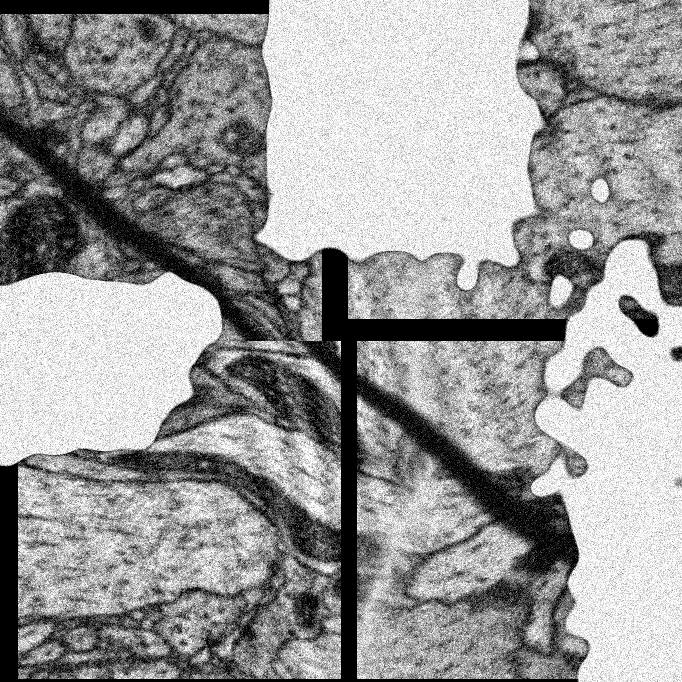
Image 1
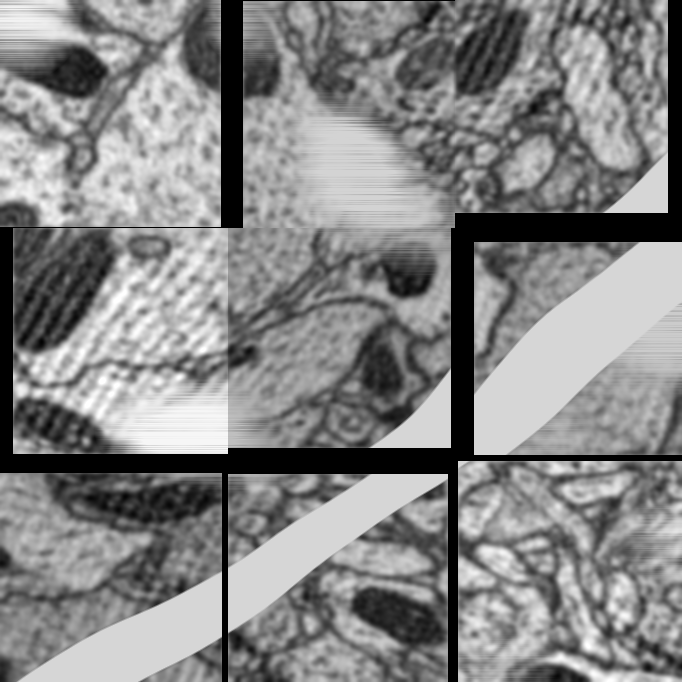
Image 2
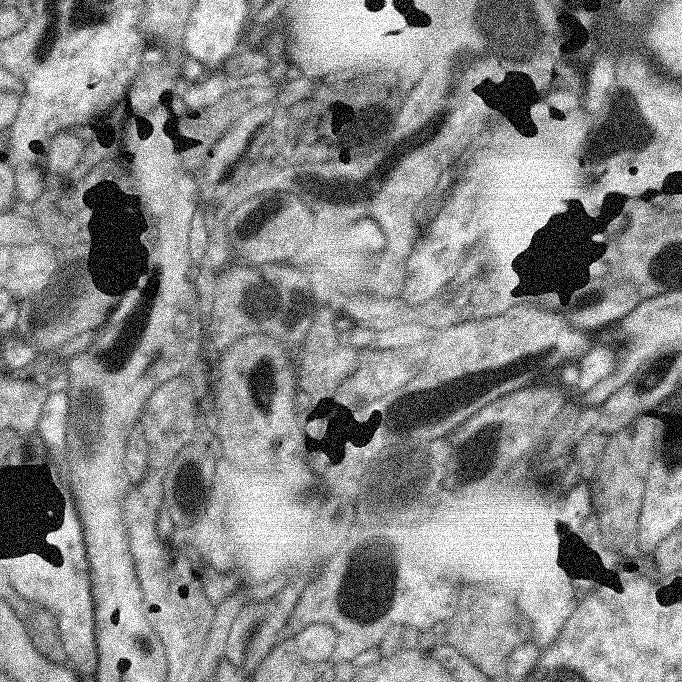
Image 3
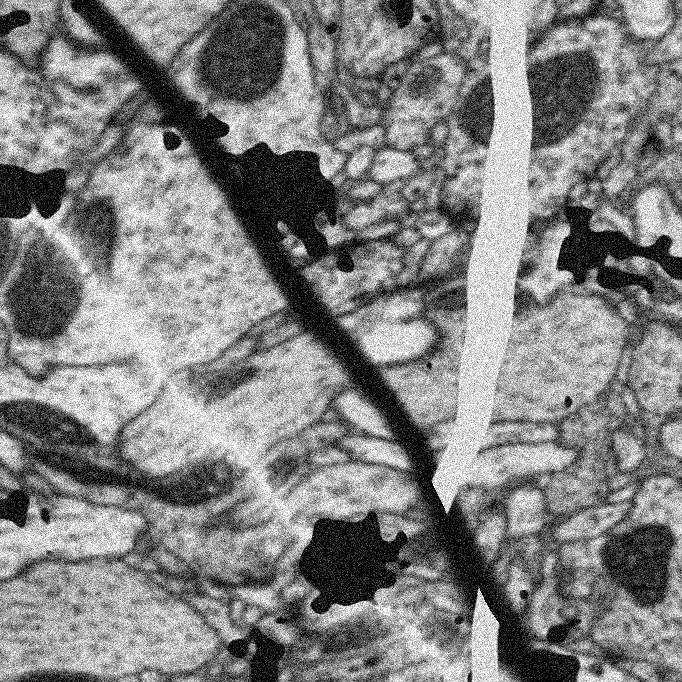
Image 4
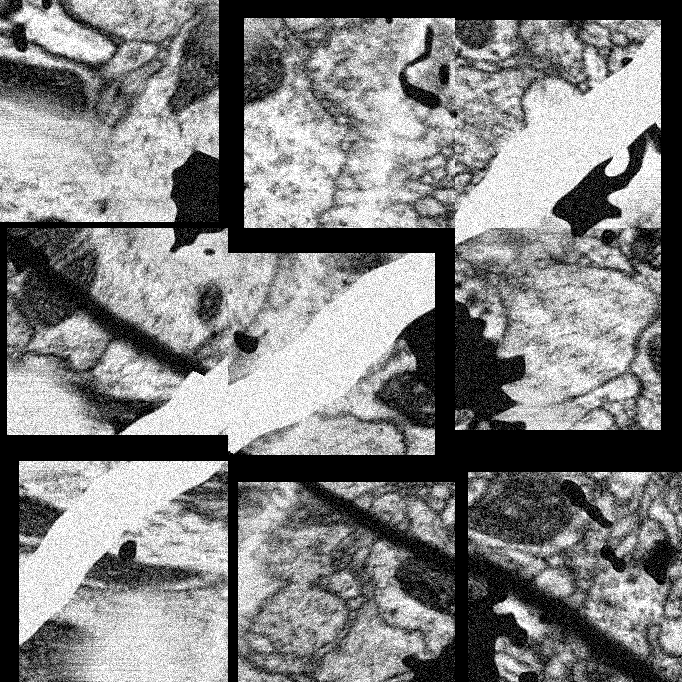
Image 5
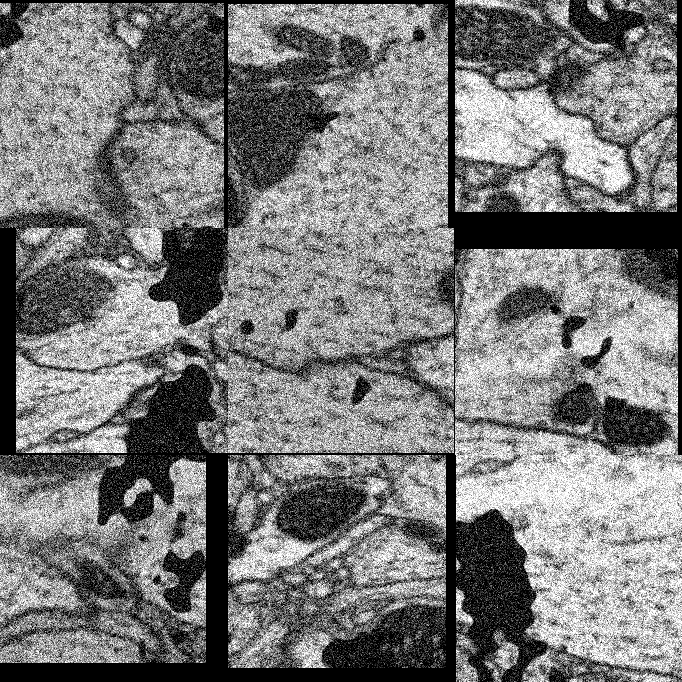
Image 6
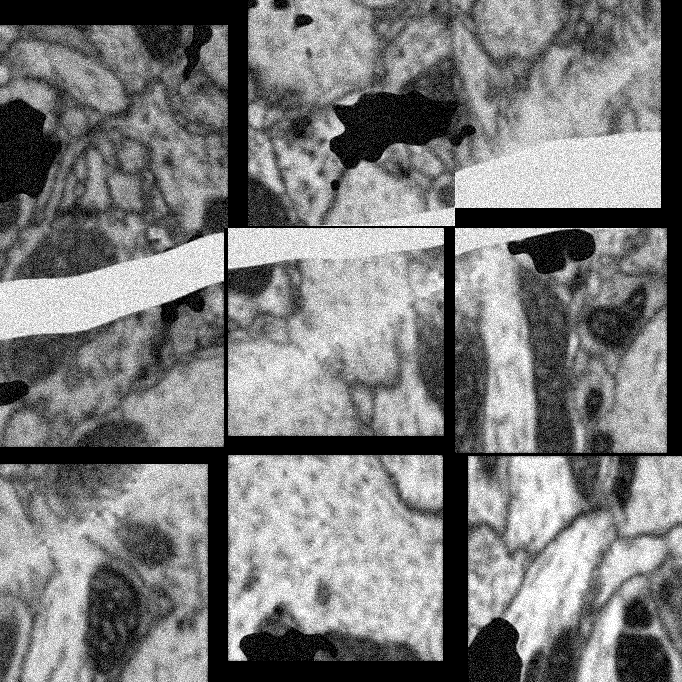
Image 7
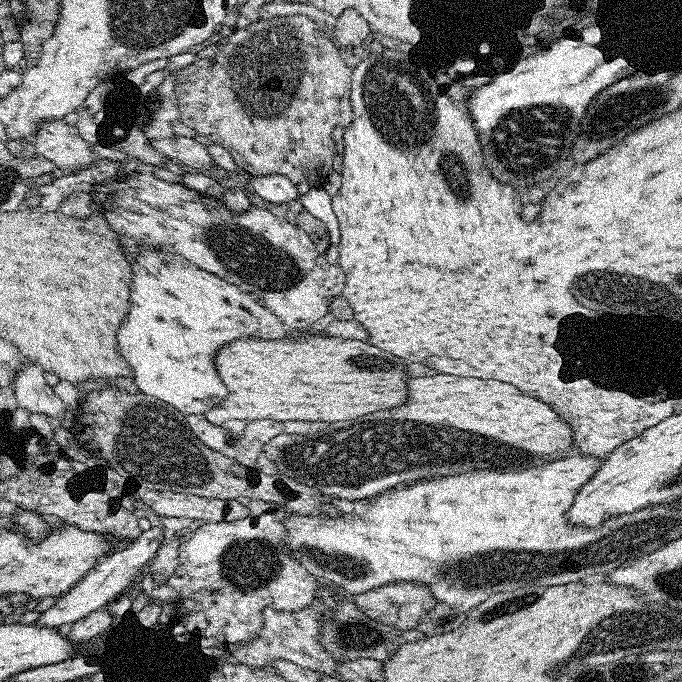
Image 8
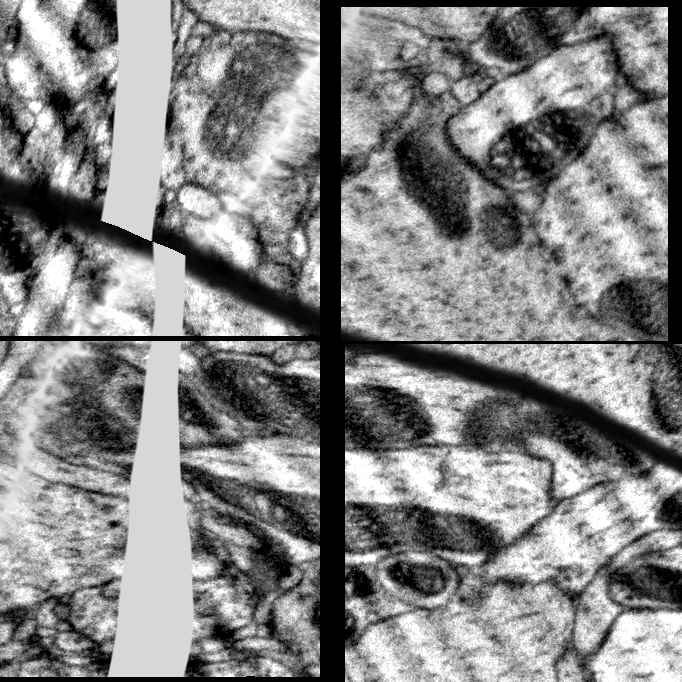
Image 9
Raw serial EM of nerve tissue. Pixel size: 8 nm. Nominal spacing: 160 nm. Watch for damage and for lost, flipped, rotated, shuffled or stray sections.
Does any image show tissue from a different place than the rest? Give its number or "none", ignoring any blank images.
3

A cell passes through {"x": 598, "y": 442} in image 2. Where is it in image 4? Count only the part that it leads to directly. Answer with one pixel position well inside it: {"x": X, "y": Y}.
{"x": 542, "y": 360}

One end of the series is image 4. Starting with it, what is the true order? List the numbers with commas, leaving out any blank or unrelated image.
4, 2, 5, 8, 7, 9, 1, 6

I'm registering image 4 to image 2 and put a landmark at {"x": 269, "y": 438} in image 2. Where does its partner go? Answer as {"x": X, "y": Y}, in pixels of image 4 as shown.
{"x": 327, "y": 439}

